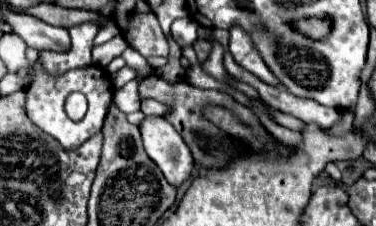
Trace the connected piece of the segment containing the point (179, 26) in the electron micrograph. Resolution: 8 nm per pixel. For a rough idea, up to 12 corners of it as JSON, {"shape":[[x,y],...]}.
{"shape":[[177,19],[173,39],[185,47],[197,39],[197,21]]}

